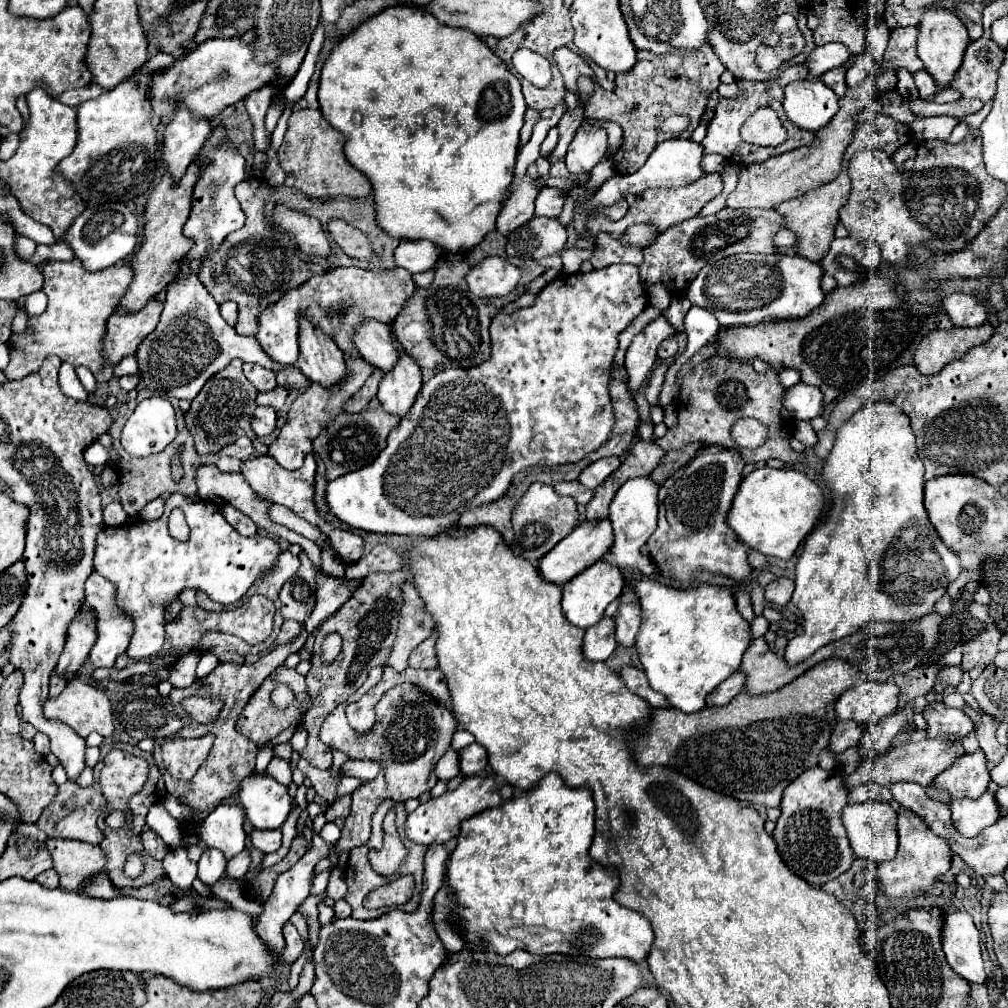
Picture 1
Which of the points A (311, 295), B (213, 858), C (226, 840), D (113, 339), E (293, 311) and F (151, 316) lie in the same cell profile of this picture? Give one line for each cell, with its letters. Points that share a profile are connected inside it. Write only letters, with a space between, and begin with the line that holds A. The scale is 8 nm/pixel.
A E
B
C
D F

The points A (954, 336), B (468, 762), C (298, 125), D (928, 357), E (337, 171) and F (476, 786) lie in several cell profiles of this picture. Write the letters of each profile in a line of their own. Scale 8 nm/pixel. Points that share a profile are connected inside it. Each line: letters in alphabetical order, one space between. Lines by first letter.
A D
B
C E
F

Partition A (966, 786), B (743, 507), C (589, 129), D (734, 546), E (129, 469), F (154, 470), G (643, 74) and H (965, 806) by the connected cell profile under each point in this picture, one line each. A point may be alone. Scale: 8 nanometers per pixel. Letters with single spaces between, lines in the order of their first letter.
A
B
C
D
E F
G
H

